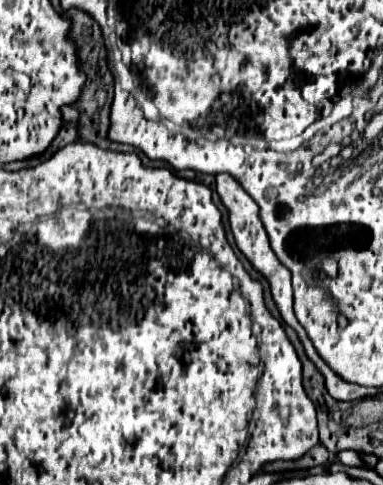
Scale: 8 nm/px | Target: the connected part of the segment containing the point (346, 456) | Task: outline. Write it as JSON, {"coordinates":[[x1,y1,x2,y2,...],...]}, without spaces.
{"coordinates":[[355,450,341,451,338,453,338,460,342,464,349,464,349,466,363,466,359,454]]}

